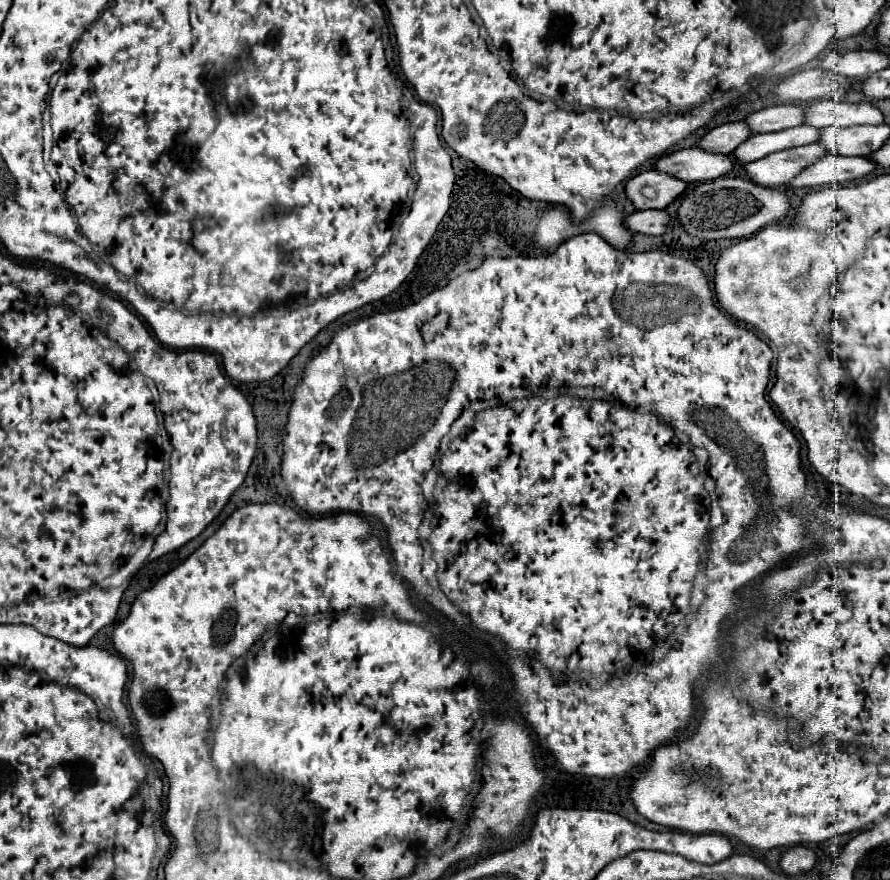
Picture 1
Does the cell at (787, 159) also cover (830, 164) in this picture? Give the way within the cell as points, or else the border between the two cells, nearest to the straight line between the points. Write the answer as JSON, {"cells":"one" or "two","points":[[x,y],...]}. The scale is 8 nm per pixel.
{"cells":"two","points":[[785,188],[785,185],[790,183],[790,180],[793,180],[804,168],[809,167],[810,164],[822,159],[829,153]]}

